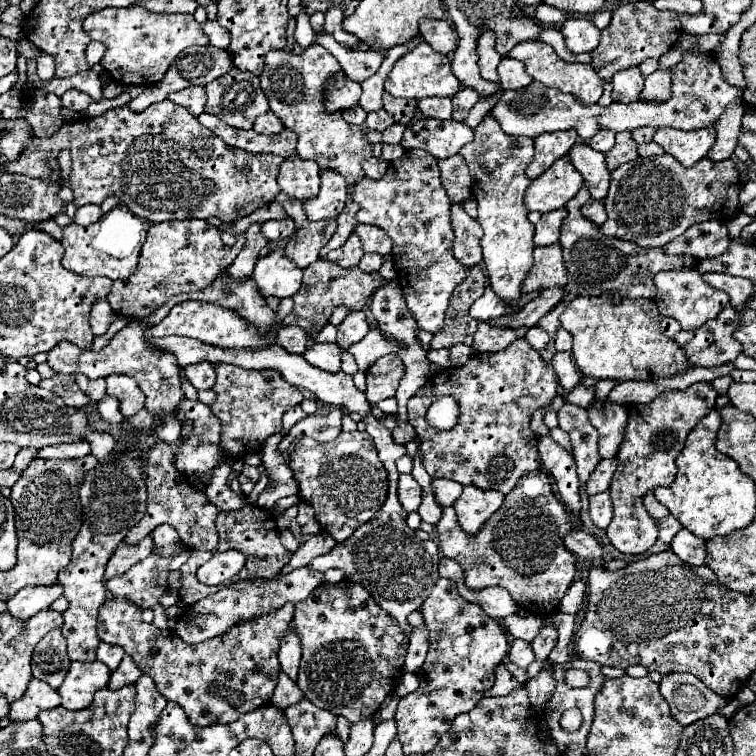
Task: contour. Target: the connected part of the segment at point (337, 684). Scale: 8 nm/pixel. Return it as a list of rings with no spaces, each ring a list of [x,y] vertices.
[[[342,579],[340,583],[324,583],[324,585],[318,585],[318,589],[314,589],[314,593],[310,593],[310,597],[306,597],[306,601],[300,601],[296,605],[296,611],[294,611],[294,623],[296,623],[296,633],[302,641],[302,661],[300,661],[300,671],[298,671],[298,687],[304,691],[304,697],[308,701],[312,701],[316,707],[320,709],[326,709],[330,713],[336,713],[336,715],[342,715],[346,717],[350,723],[354,721],[362,721],[362,717],[366,715],[374,715],[380,705],[384,703],[384,699],[388,695],[394,693],[394,689],[398,687],[400,683],[400,677],[404,673],[404,657],[406,657],[406,645],[408,645],[408,639],[406,639],[406,633],[402,633],[402,629],[398,627],[398,621],[394,621],[372,597],[370,593],[366,593],[366,589],[358,583],[352,583],[348,579]]]

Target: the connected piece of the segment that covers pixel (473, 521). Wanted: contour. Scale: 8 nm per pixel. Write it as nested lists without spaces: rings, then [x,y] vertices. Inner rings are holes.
[[[464,487],[464,493],[454,501],[458,523],[466,533],[478,533],[478,529],[500,509],[504,495],[498,491],[484,491],[478,487]]]

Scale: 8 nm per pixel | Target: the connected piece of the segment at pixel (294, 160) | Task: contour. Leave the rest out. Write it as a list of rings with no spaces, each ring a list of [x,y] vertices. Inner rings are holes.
[[[296,155],[288,157],[280,165],[278,185],[290,197],[306,201],[308,197],[314,197],[320,189],[320,167],[316,161],[310,159],[300,159]]]

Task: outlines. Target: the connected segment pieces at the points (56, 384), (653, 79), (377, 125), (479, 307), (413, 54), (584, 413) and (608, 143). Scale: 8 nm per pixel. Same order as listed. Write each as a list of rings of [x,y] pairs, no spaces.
[[[54,375],[50,379],[42,379],[40,381],[40,387],[56,393],[58,397],[62,397],[66,401],[66,405],[70,407],[76,407],[76,409],[82,409],[88,405],[88,397],[80,391],[80,387],[76,385],[74,377],[72,375]]]
[[[658,69],[646,77],[642,97],[648,99],[670,99],[670,69]]]
[[[384,109],[374,111],[374,113],[368,113],[368,117],[366,117],[366,127],[368,127],[368,129],[376,129],[376,131],[380,131],[380,133],[382,133],[386,127],[390,127],[392,123],[394,123],[392,115],[386,113]]]
[[[490,285],[486,287],[484,295],[480,299],[476,299],[470,307],[470,315],[478,321],[488,321],[488,319],[496,319],[502,315],[510,313],[510,305],[506,305],[506,301],[502,301],[492,289]]]
[[[424,41],[416,45],[410,53],[402,55],[392,67],[392,71],[388,73],[388,79],[384,81],[386,93],[390,93],[392,97],[404,97],[404,99],[424,99],[424,97],[436,97],[436,95],[452,97],[454,93],[458,93],[458,87],[460,87],[460,81],[454,77],[450,69],[450,59],[430,49],[430,45],[426,45]]]
[[[564,403],[558,411],[558,427],[570,435],[572,455],[578,465],[578,479],[580,483],[586,483],[600,461],[596,447],[598,431],[588,421],[588,409]]]
[[[602,129],[600,133],[596,133],[590,141],[586,141],[594,151],[602,151],[602,153],[608,153],[612,147],[614,147],[614,135],[612,131],[606,131]]]

